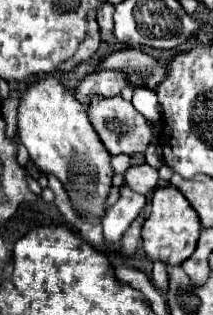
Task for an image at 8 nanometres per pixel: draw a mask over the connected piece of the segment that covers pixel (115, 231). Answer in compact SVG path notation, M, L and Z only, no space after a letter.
M126 184L120 186L120 198L114 206L110 206L102 218L104 238L108 244L118 244L122 234L128 230L128 226L134 222L134 218L140 214L140 210L146 204L146 196L130 190Z

